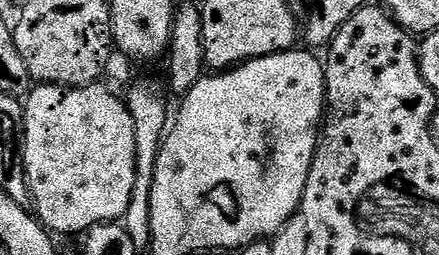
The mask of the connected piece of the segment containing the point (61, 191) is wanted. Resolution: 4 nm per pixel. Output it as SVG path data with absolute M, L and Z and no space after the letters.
M100 82L86 88L40 84L23 101L26 178L34 215L49 233L84 234L96 224L111 224L127 214L135 180L135 128L127 103L115 95L119 96Z

